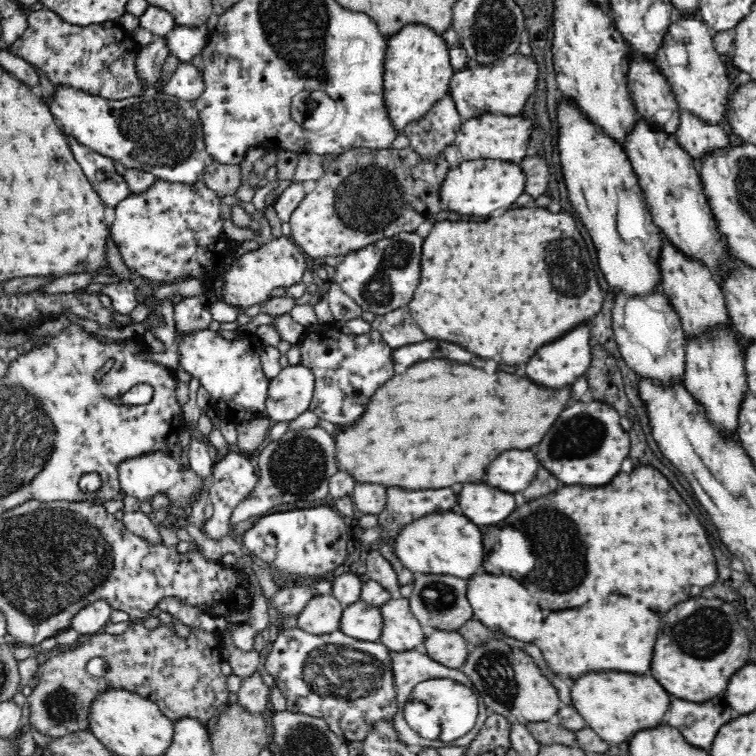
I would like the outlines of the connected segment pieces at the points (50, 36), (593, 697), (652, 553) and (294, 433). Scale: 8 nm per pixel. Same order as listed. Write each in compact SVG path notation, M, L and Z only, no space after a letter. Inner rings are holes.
M48 9L32 12L27 21L24 34L8 49L14 56L22 57L43 70L54 87L70 86L108 100L122 100L152 92L144 90L143 82L136 73L135 62L140 47L132 39L132 32L124 30L118 21L78 26L63 21Z
M594 672L578 678L570 690L572 706L580 713L598 736L606 742L628 742L638 730L654 728L664 718L670 696L652 676L618 674L618 672Z
M638 466L630 474L618 472L610 484L598 488L564 486L548 496L524 502L498 526L479 527L485 551L483 571L518 578L544 610L582 606L592 598L592 584L604 580L604 584L612 586L614 592L646 600L654 610L666 612L674 604L698 596L704 586L710 586L718 578L718 570L708 534L688 504L684 500L664 500L678 500L678 494L668 480L664 480L664 474L652 466Z
M320 427L288 430L280 440L267 441L258 454L258 484L254 492L234 508L231 526L252 516L279 513L280 508L288 508L283 503L294 502L288 511L310 508L306 506L308 502L324 500L329 495L329 483L338 468L335 440Z

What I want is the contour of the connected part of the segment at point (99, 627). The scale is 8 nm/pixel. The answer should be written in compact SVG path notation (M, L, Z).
M95 600L72 617L70 628L80 634L101 632L110 623L112 609L105 600Z

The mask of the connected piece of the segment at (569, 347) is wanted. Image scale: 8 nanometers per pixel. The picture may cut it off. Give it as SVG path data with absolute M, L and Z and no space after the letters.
M582 324L570 330L570 334L564 334L564 338L542 346L542 350L538 350L538 354L534 354L534 358L530 358L530 362L526 364L528 378L548 388L562 388L566 384L572 384L580 376L587 375L592 360L591 337L590 324Z

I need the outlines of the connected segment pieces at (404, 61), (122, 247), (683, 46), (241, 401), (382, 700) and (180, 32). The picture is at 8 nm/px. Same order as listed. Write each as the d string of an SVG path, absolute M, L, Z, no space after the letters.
M422 24L404 26L398 34L387 39L384 69L384 105L394 130L400 133L406 125L422 118L435 102L449 93L455 74L444 37Z
M156 178L156 182L148 190L140 194L131 193L114 207L116 218L109 228L110 237L118 247L130 275L143 276L161 282L161 285L172 284L187 275L200 280L206 289L212 289L216 279L223 276L225 288L221 298L230 305L239 305L244 309L268 299L274 288L288 288L301 282L302 274L308 269L308 263L301 248L290 238L282 236L267 242L262 248L267 249L268 256L256 256L256 253L260 252L259 248L244 254L242 258L236 258L234 248L223 233L224 220L220 218L220 205L220 196L210 190L202 178L194 184L166 182Z
M676 15L670 28L666 31L662 46L656 54L655 65L666 78L674 93L675 99L678 101L681 110L689 110L694 116L701 118L704 122L710 124L720 124L724 120L724 116L729 109L731 94L729 76L726 72L725 62L720 60L720 54L715 51L710 27L704 20L693 16Z
M199 330L183 335L175 332L178 342L179 367L198 378L210 394L211 406L220 421L237 425L263 417L270 379L262 371L260 354L265 346L256 334L241 336L233 341L224 339L218 331Z
M295 624L283 627L273 642L272 650L264 658L263 670L274 677L292 712L323 718L330 730L347 741L363 741L378 721L392 721L398 710L390 653L379 641L364 642L346 636L340 629L328 634L315 635Z
M205 24L197 27L176 25L166 34L165 39L170 54L182 62L190 63L208 44L210 35L211 31Z

